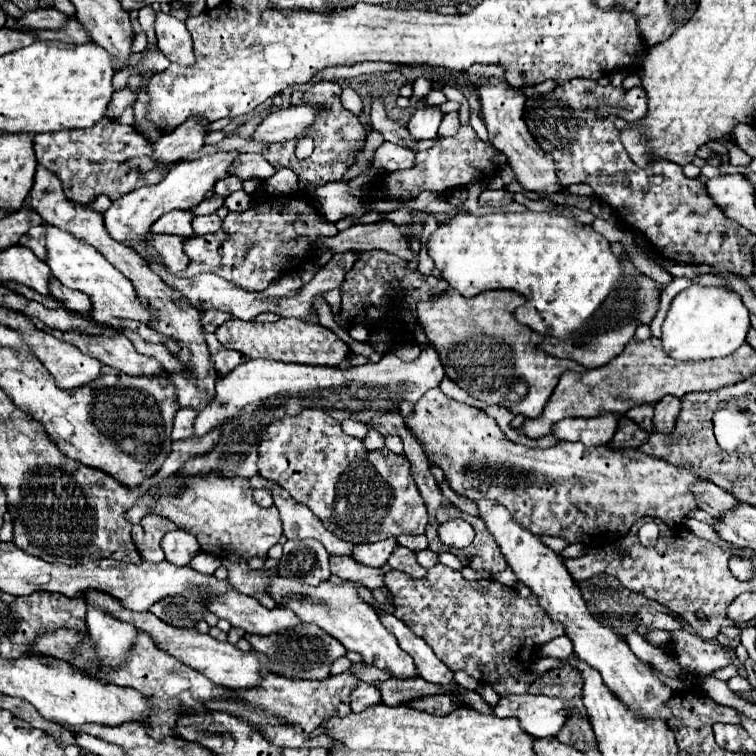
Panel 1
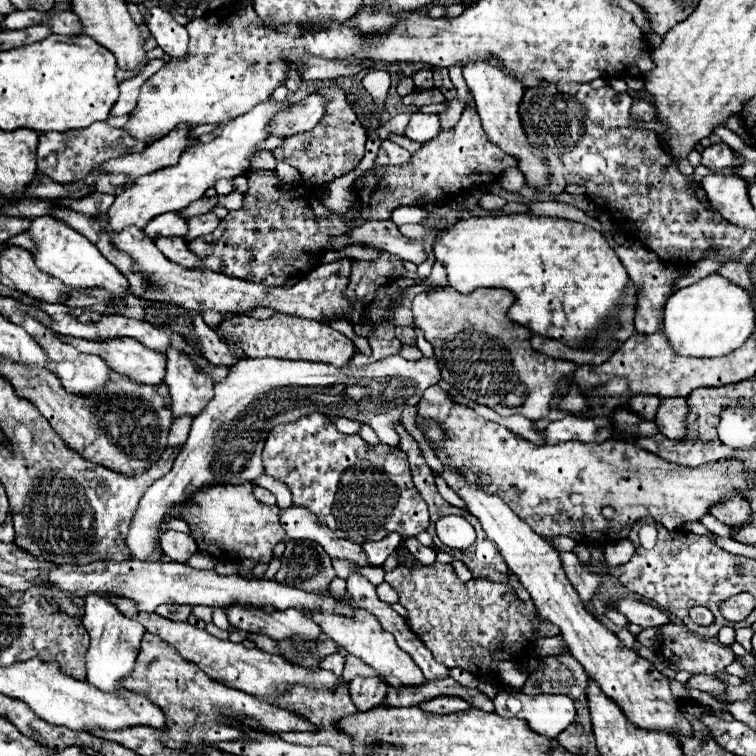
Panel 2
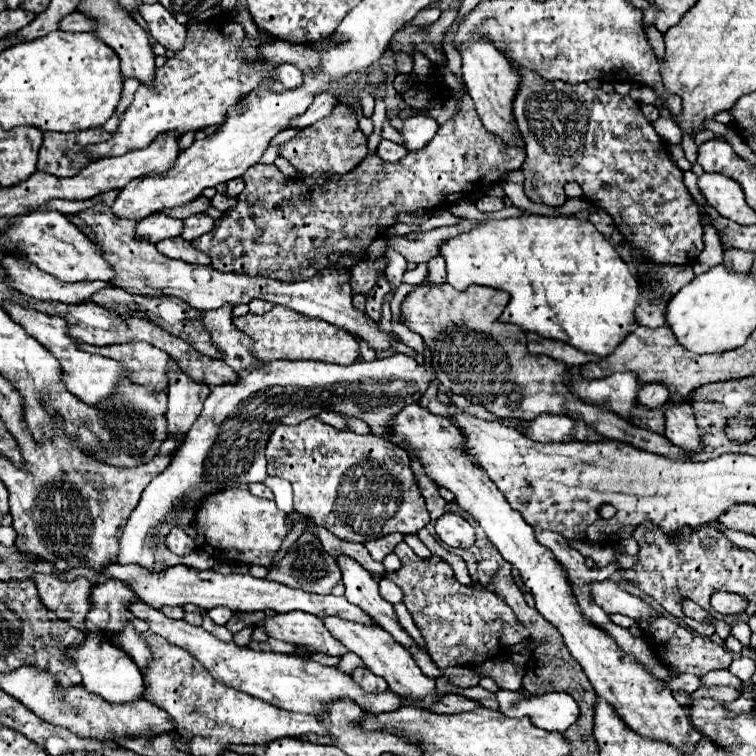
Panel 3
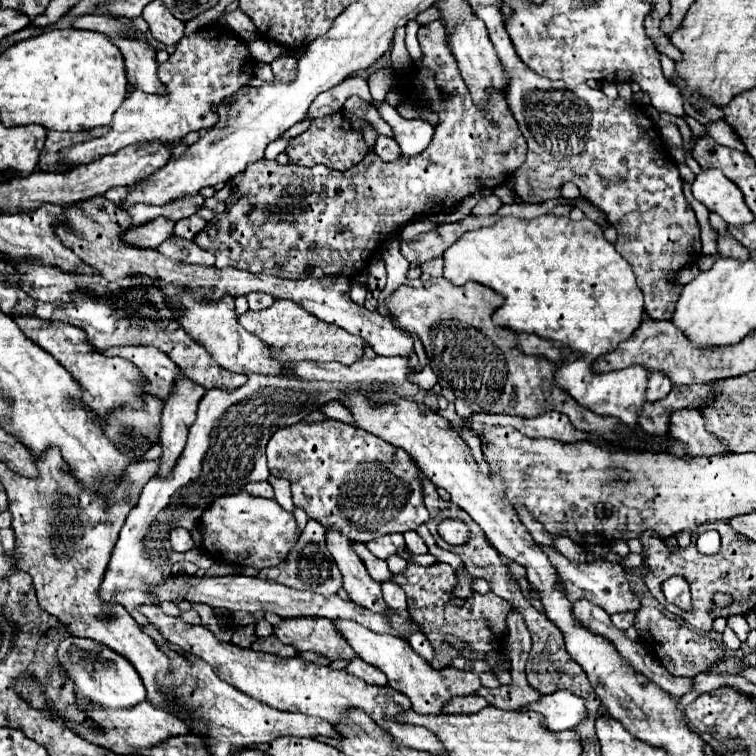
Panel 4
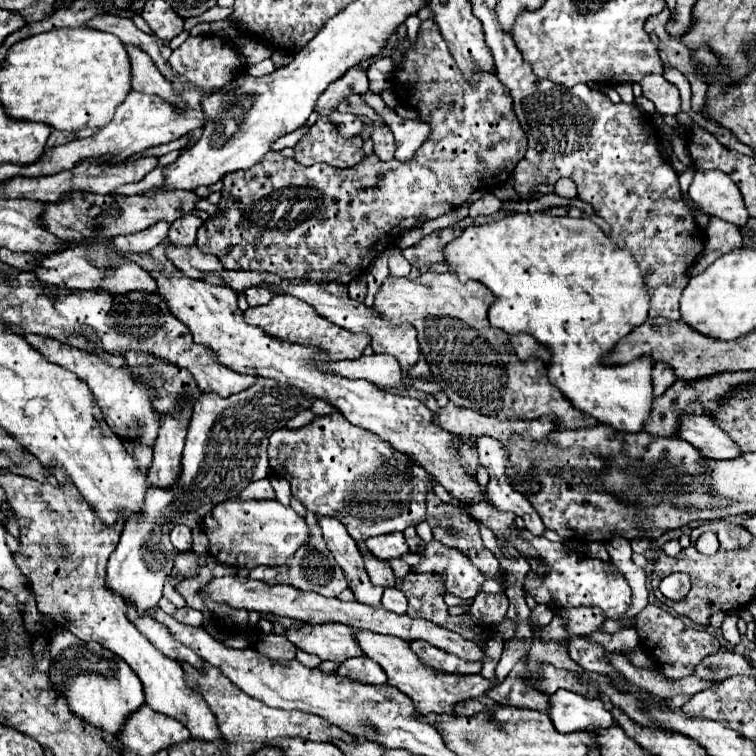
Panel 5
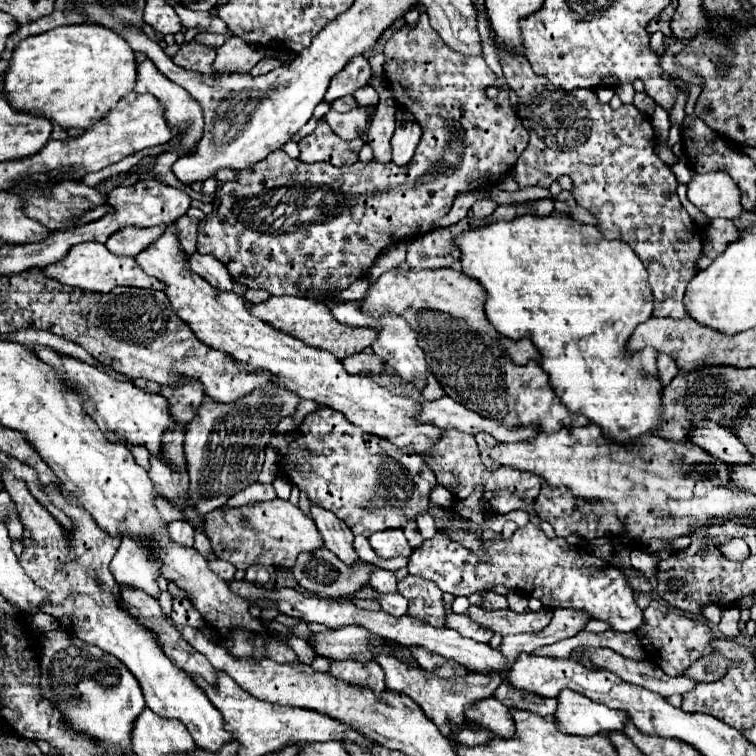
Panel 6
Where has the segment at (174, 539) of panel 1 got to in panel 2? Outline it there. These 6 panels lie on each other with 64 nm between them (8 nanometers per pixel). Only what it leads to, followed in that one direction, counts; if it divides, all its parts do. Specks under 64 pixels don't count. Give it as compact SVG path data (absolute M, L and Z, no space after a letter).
M168 530L160 536L160 548L164 550L164 554L170 560L176 560L176 562L182 562L182 564L188 562L188 558L192 554L196 554L196 550L198 550L196 540L190 534L174 532L174 530Z

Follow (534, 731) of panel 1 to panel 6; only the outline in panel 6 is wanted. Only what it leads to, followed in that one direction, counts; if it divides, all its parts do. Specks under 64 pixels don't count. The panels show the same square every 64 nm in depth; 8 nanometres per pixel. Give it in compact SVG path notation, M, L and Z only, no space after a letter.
M562 690L558 696L556 708L556 724L564 734L578 734L578 736L592 736L600 732L622 730L628 714L620 710L612 710L604 704L592 702L590 698L580 696L572 690Z

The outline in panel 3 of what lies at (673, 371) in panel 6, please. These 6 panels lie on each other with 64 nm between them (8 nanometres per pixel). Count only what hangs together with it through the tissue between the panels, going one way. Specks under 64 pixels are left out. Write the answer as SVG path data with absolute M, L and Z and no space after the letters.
M648 384L648 386L640 388L640 392L638 392L638 404L648 406L648 408L662 406L668 398L670 398L668 390L664 390L664 386L658 386L658 384Z

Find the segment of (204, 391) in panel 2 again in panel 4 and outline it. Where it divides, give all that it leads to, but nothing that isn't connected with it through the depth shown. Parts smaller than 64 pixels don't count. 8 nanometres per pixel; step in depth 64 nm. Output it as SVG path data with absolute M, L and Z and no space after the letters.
M180 376L164 404L162 410L162 432L160 432L160 446L164 448L162 454L162 466L158 474L166 474L176 464L178 456L184 450L186 434L190 426L196 420L196 410L200 398L206 394L206 388L200 388L200 384L188 380L186 376Z

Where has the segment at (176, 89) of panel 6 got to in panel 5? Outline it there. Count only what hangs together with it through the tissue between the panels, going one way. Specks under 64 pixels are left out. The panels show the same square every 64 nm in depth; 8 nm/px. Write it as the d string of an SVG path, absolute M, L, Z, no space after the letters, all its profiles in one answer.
M126 46L126 52L130 58L130 66L132 66L132 90L146 92L146 94L158 94L164 100L174 102L178 108L182 108L180 98L172 90L170 82L152 64L152 58L136 46Z

